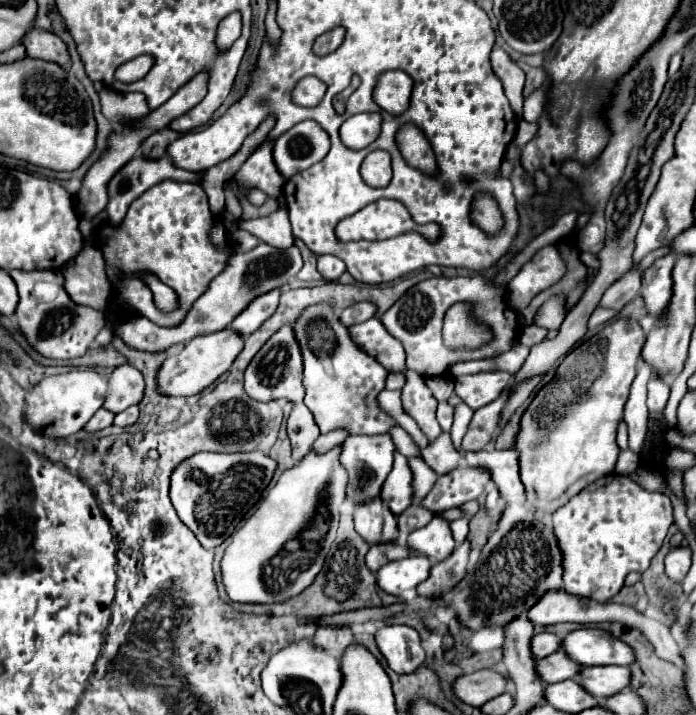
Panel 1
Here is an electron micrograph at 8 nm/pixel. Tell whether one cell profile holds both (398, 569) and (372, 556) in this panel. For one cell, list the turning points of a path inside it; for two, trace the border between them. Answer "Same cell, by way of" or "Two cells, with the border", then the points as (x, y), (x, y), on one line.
Two cells, with the border (374, 573), (377, 573), (381, 566), (391, 563), (393, 560), (408, 558), (409, 556), (415, 554)

